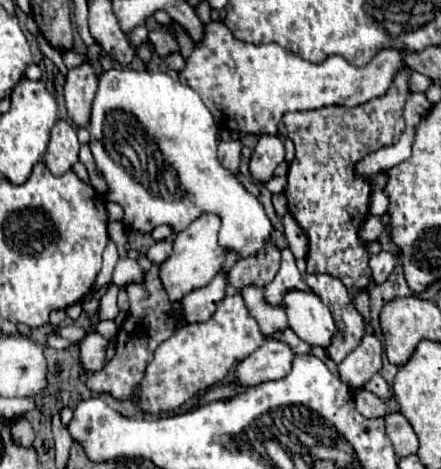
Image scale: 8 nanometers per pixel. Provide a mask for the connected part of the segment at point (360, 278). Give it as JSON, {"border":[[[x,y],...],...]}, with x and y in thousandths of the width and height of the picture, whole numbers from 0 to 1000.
{"border":[[[912,141],[871,205],[844,209],[830,222],[785,230],[785,226],[735,226],[703,239],[653,239],[635,256],[635,281],[653,290],[671,311],[671,333],[658,345],[653,358],[653,392],[649,392],[649,422],[653,422],[653,448],[671,465],[671,473],[685,482],[685,490],[698,503],[698,546],[694,546],[694,584],[748,584],[785,610],[794,631],[803,635],[812,618],[830,618],[844,580],[834,567],[839,537],[830,529],[830,516],[816,507],[816,486],[830,473],[834,443],[839,443],[839,414],[844,397],[834,380],[821,380],[807,371],[807,350],[821,341],[821,333],[853,324],[857,316],[889,311],[902,303],[907,286],[916,281],[916,222],[930,205],[930,158],[934,149],[925,141]]]}

